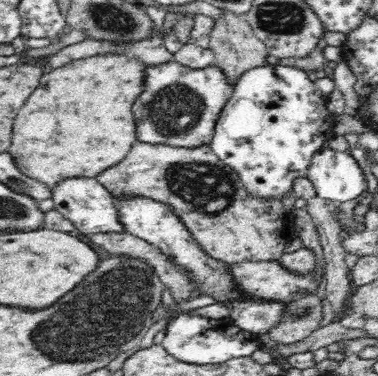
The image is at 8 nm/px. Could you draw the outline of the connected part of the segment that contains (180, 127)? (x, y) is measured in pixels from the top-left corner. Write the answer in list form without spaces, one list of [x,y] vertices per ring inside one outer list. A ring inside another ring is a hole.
[[[174,59],[158,65],[145,65],[145,67],[148,69],[146,69],[146,77],[144,77],[144,91],[134,101],[134,107],[132,107],[134,119],[138,123],[138,127],[136,127],[138,141],[144,144],[164,144],[188,149],[210,145],[217,119],[233,92],[224,72],[214,65],[204,69],[192,69]]]

